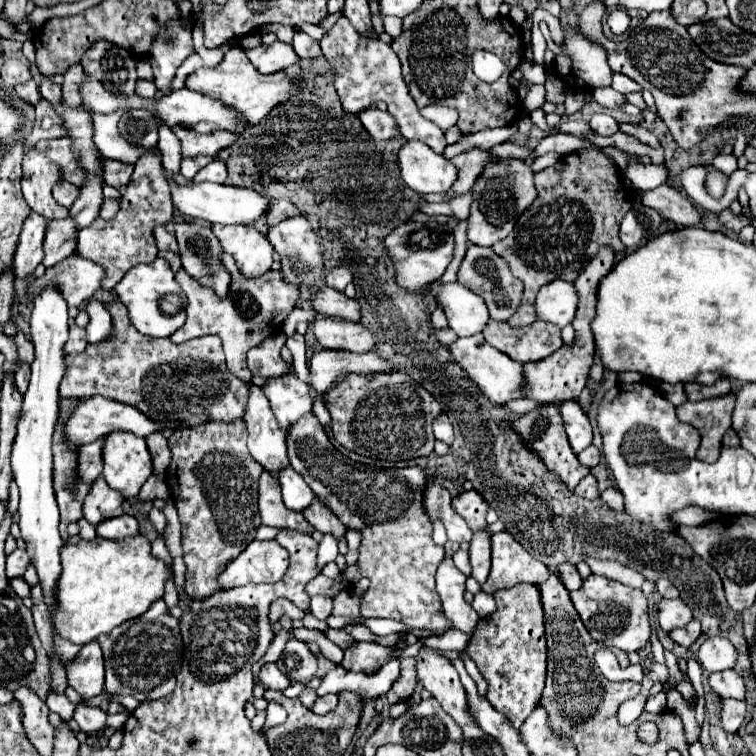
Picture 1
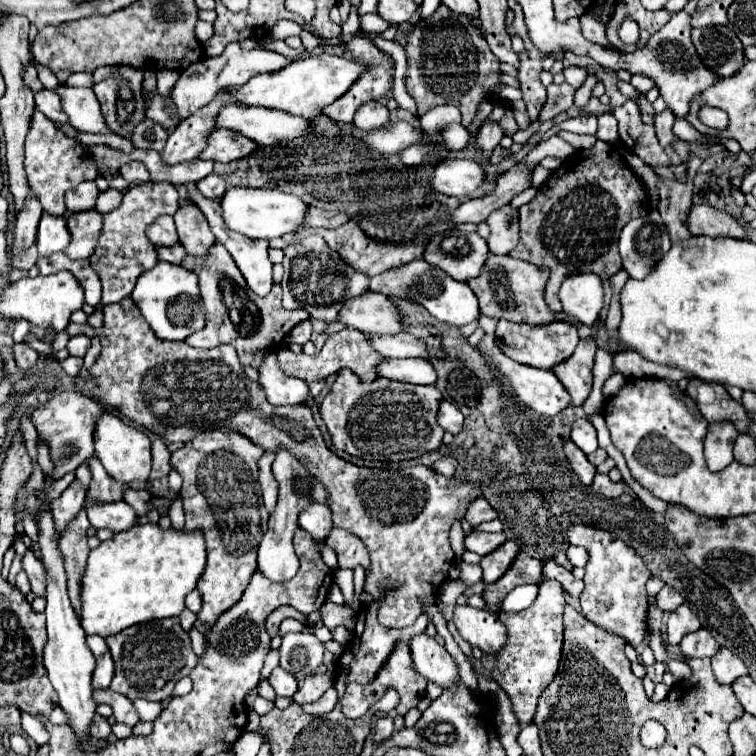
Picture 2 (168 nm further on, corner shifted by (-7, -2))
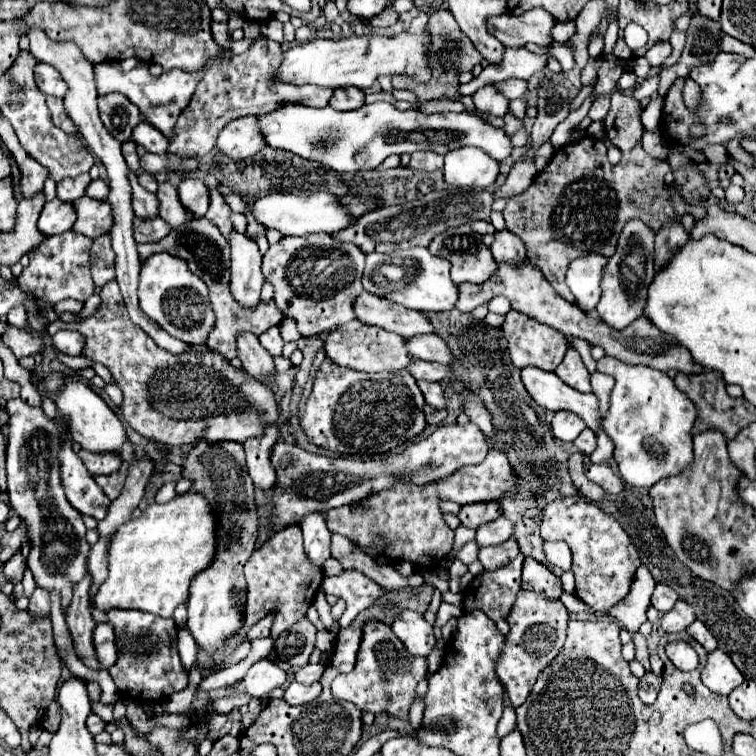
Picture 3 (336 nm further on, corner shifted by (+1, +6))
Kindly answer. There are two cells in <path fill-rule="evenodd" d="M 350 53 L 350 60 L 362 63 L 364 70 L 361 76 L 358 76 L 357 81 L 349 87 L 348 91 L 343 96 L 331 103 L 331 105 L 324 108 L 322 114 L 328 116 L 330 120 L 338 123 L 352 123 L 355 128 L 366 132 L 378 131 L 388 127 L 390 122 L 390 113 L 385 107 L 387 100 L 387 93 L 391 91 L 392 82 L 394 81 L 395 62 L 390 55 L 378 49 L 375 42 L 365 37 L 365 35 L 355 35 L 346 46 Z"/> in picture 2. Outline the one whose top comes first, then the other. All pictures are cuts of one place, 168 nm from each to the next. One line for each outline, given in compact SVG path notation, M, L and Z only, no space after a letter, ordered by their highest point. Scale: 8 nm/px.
M361 33L355 35L353 39L347 43L346 49L350 53L350 60L362 63L364 70L361 76L358 76L357 81L353 82L353 85L349 87L348 91L345 92L343 96L335 100L331 105L325 107L324 111L322 111L322 114L328 116L330 120L342 124L352 123L357 109L359 109L361 105L372 101L385 102L388 98L387 93L389 93L392 88L395 71L394 59L386 54L386 52L378 49L374 41L365 37L365 35L361 35Z
M377 101L361 105L352 120L355 128L366 132L387 128L390 122L390 113L385 106L384 102Z

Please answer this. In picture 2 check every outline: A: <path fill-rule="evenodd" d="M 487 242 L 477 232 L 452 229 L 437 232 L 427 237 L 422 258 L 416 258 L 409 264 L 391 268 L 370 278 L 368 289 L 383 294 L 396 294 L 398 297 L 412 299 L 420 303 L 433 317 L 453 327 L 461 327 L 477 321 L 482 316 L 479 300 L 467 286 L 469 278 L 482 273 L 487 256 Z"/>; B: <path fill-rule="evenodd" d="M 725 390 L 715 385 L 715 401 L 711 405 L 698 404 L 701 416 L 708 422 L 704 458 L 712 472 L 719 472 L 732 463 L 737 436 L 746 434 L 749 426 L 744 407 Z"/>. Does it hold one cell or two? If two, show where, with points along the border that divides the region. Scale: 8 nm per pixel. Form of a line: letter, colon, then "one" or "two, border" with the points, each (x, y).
A: two, border (422, 258), (430, 265), (439, 267), (452, 278), (465, 282)
B: two, border (708, 422), (727, 419), (739, 433)

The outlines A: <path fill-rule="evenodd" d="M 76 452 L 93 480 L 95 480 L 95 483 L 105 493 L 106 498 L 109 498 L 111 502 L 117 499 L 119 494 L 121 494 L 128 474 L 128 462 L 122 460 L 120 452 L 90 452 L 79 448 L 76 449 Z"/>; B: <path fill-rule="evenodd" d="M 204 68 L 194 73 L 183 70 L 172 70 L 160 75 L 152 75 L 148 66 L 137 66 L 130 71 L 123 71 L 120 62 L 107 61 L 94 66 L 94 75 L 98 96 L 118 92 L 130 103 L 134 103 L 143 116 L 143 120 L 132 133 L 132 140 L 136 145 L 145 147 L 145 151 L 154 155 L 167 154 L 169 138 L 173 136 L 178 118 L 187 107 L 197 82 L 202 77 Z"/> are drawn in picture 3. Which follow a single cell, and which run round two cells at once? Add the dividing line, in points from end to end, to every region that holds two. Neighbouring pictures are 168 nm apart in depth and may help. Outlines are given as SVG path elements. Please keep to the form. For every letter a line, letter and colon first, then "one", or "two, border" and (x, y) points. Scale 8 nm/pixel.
A: two, border (122, 460), (117, 469), (112, 473), (94, 474), (92, 476)
B: two, border (143, 119), (156, 128), (168, 138)

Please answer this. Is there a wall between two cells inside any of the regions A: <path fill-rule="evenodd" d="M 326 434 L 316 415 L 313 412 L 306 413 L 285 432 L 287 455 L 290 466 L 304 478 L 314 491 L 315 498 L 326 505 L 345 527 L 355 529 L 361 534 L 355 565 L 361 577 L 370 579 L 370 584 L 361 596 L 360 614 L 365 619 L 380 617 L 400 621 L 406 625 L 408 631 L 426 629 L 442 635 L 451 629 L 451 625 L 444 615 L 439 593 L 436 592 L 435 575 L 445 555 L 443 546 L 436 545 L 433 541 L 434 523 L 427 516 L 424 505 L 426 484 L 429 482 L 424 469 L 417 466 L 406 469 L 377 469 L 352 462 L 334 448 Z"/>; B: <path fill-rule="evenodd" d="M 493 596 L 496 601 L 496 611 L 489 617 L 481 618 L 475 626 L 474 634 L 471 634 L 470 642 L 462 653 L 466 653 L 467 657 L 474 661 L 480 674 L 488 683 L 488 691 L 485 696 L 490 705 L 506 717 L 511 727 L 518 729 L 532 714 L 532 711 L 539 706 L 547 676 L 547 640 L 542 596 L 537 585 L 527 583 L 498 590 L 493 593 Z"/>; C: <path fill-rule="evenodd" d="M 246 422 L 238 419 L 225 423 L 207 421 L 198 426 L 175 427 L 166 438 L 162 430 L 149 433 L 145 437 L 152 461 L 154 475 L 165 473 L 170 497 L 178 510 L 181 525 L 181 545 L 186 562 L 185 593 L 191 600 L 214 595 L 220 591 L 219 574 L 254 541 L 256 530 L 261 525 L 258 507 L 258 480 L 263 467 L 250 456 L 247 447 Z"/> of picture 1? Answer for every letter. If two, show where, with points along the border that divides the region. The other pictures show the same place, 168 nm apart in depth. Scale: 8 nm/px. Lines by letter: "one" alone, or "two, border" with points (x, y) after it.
A: one
B: one
C: two, border (167, 438), (170, 459), (165, 472)

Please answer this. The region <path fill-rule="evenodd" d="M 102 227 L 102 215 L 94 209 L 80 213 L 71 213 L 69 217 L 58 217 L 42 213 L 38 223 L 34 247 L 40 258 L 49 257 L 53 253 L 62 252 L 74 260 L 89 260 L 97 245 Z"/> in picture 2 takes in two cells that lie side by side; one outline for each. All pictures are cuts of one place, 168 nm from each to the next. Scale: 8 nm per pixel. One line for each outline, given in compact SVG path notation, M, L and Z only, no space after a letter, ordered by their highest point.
M94 209L80 213L71 213L65 218L70 242L62 251L74 260L89 260L97 245L102 227L102 215Z
M42 213L38 223L34 247L40 258L62 252L70 242L70 233L64 217Z

